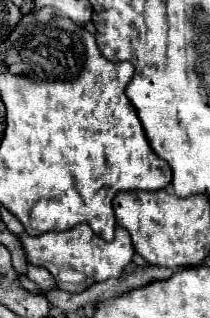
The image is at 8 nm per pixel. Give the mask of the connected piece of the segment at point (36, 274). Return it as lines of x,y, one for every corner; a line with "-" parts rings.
28,265
28,279
34,281
42,293
48,293
50,289
56,287
52,275
48,275
48,271
44,271
44,267
34,267
34,265

